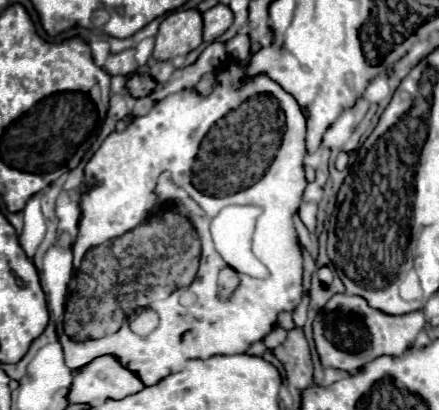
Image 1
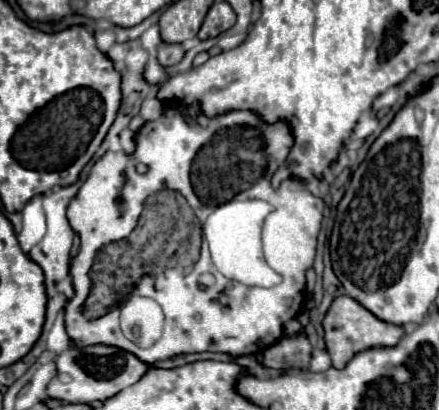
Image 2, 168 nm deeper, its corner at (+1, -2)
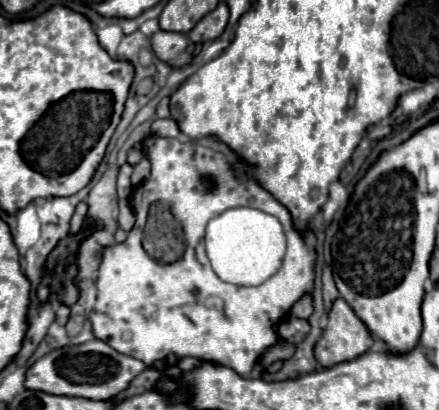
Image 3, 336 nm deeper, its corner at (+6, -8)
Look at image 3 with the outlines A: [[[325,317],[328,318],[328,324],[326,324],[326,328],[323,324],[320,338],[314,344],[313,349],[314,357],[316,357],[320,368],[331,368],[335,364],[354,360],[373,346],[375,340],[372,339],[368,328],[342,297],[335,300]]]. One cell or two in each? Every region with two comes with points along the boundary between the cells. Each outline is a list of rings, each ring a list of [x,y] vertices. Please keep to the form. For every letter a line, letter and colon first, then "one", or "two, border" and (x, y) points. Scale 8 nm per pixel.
A: one

